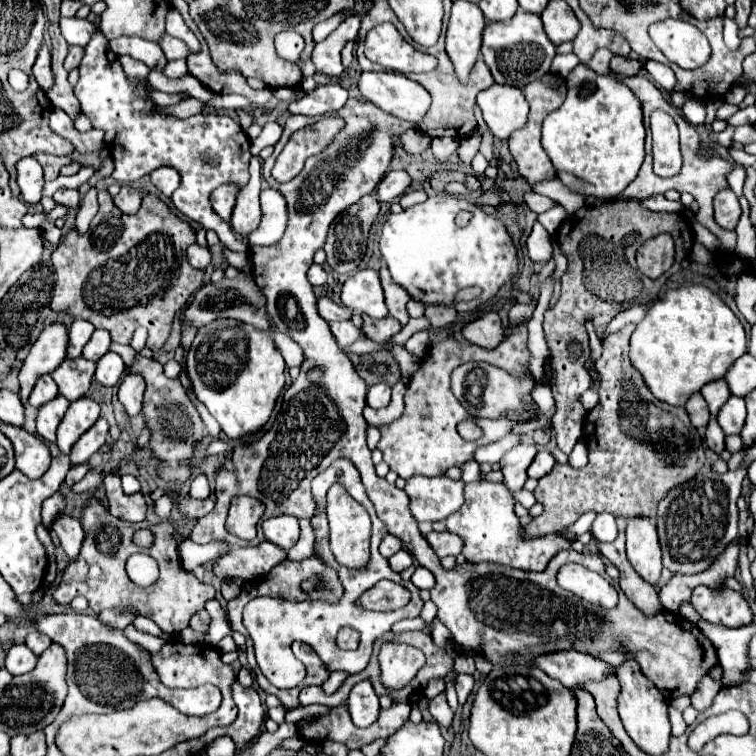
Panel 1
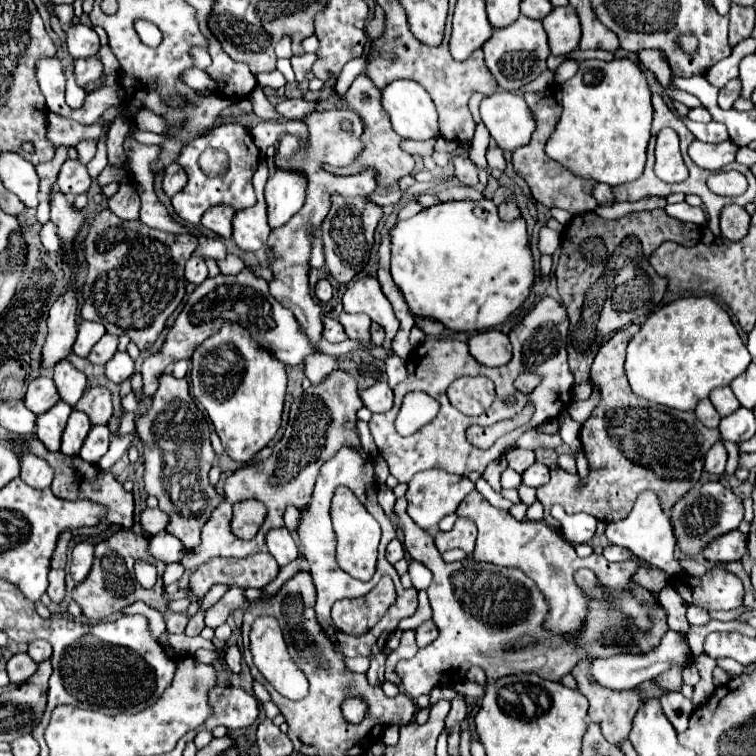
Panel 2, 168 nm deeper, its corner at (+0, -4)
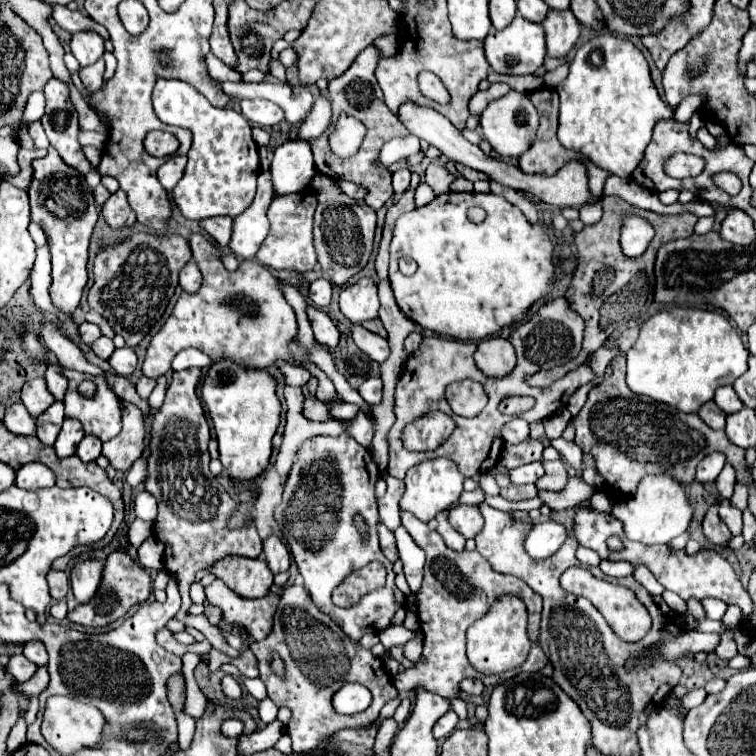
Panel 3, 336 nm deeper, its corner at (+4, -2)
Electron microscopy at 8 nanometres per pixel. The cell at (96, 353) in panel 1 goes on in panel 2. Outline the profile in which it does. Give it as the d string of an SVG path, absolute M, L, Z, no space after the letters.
M103 335L101 339L99 339L99 343L91 349L91 353L89 353L89 361L91 363L95 363L95 365L105 365L113 355L115 355L115 351L117 351L117 337L115 335Z

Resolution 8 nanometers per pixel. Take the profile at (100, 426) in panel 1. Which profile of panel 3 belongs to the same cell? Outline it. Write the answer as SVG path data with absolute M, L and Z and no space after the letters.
M85 435L83 441L79 443L77 447L77 455L89 463L89 461L95 461L99 455L101 455L101 439L95 439L95 435Z

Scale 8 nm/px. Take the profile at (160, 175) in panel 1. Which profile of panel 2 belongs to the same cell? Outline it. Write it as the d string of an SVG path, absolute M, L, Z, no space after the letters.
M173 163L163 171L163 191L169 197L179 193L179 189L183 189L185 183L187 183L187 175L179 163Z

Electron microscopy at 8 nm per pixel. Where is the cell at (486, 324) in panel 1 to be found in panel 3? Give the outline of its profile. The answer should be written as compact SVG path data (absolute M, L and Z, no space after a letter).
M503 337L483 339L475 351L475 363L489 377L505 377L515 367L515 349Z

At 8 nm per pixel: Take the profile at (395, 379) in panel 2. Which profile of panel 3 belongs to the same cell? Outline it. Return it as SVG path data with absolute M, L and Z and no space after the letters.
M361 277L357 283L347 285L339 297L341 313L351 323L363 323L367 319L377 319L379 295L377 285L369 277Z

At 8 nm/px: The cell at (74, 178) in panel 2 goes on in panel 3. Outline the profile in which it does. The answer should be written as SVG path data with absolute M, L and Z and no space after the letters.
M53 77L47 81L43 93L47 107L41 123L49 137L49 143L59 151L61 159L67 161L67 165L75 167L75 171L79 171L81 175L87 175L93 169L93 165L85 159L77 141L77 111L69 99L67 83Z

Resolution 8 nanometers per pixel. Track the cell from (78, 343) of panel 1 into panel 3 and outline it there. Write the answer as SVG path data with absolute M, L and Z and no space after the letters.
M81 323L79 325L79 337L83 339L83 343L87 343L87 345L91 345L95 339L99 339L101 337L101 331L99 331L99 327L97 325L93 325L93 323Z

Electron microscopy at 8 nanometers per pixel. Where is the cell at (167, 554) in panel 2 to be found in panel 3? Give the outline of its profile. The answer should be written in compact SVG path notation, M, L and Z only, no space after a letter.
M153 535L147 537L143 541L143 545L139 547L139 563L145 569L161 569L163 567L163 545Z

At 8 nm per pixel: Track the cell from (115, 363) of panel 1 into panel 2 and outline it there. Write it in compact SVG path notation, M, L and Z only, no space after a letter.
M117 351L115 357L105 365L105 375L115 383L131 379L133 373L135 373L135 361L129 357L127 351Z

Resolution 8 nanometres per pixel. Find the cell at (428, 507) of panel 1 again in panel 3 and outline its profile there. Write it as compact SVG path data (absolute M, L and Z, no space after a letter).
M431 459L431 461L423 461L417 467L411 467L407 471L405 477L405 493L401 499L401 509L413 513L417 519L421 519L423 523L429 523L439 511L445 511L447 507L451 507L453 503L457 503L461 491L463 491L463 475L457 471L457 465L449 459Z

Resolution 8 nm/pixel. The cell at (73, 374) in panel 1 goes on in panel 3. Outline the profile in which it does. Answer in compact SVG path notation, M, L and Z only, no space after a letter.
M51 363L47 367L47 373L45 373L45 381L47 381L47 387L49 391L53 393L53 397L57 401L63 401L63 395L67 393L67 377L63 375L63 369L59 363Z

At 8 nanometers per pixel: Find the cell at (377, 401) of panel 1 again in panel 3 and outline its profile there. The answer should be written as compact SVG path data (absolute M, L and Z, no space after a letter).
M379 377L367 379L357 391L369 405L379 405L381 403L381 395L383 395L383 381Z

